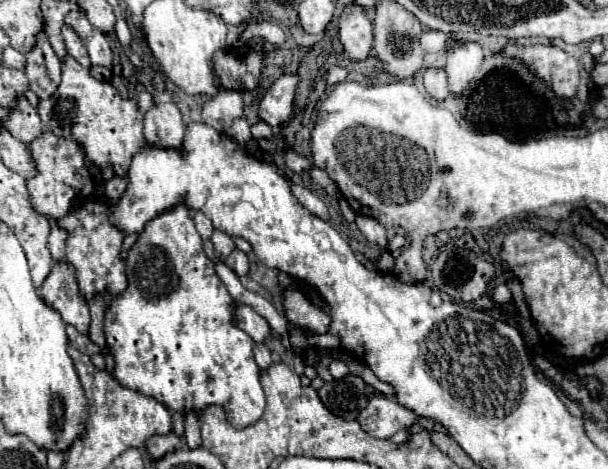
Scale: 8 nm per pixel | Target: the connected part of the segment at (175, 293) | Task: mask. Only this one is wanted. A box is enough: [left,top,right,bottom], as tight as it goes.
[104,206,264,428]

